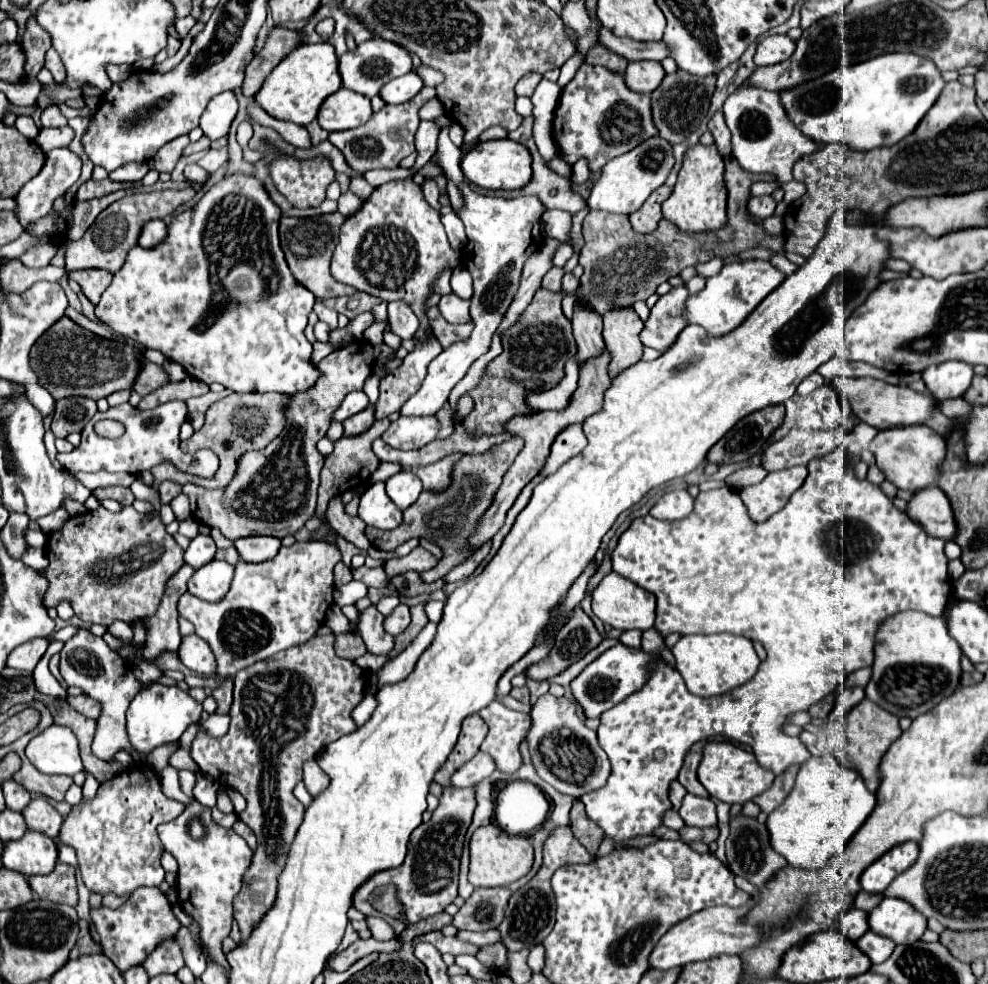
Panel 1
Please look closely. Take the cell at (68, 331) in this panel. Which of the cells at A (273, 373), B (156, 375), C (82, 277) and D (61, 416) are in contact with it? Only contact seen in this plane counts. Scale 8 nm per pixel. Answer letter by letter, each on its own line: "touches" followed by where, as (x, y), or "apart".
A: touches (134, 343)
B: touches (136, 372)
C: apart
D: touches (78, 395)

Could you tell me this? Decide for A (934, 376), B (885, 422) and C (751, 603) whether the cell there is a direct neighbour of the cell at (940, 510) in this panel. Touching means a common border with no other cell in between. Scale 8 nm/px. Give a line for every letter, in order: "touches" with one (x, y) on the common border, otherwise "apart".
A: apart
B: apart
C: touches (922, 527)

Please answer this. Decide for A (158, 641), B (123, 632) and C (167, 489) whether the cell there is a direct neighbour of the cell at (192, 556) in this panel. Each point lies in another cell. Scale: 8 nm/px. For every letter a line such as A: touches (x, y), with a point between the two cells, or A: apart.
A: touches (189, 565)
B: apart
C: apart

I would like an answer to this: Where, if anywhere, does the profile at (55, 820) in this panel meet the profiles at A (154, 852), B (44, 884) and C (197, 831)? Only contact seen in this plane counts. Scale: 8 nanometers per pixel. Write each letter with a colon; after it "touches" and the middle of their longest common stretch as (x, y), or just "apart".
A: touches (60, 827)
B: apart
C: apart

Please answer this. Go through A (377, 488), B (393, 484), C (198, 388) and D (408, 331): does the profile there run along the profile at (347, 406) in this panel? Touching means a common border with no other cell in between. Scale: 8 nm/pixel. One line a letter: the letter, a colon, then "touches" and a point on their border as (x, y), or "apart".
A: apart
B: apart
C: apart
D: apart

